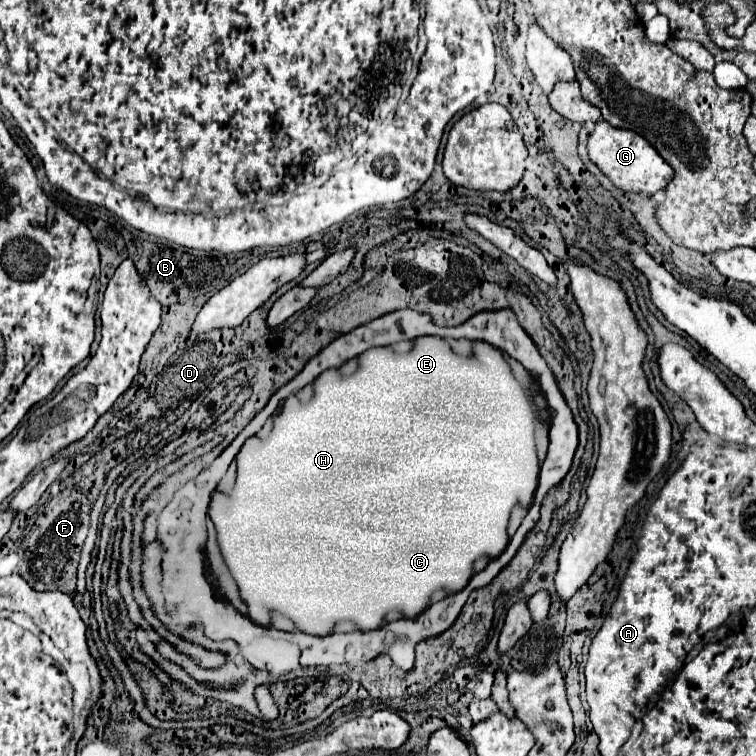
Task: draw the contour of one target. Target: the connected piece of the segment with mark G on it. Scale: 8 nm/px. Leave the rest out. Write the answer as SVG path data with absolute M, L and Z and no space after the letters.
M598 121L596 129L588 137L588 155L594 165L622 191L634 191L654 195L664 189L672 179L672 167L658 155L644 137L630 129L616 129L606 121Z

